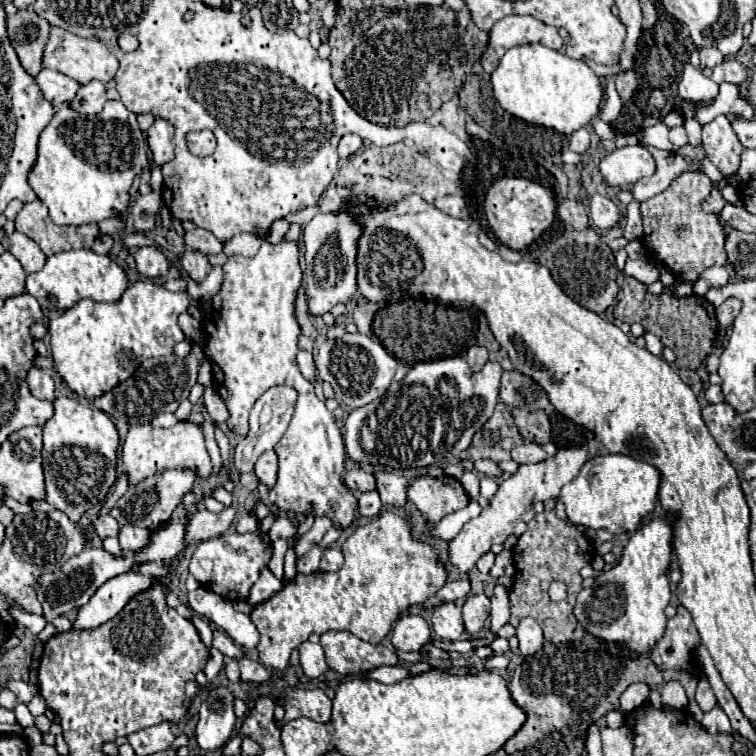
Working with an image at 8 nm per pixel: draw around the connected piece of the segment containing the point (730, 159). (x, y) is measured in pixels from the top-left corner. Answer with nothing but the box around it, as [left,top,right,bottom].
[703,116,745,176]

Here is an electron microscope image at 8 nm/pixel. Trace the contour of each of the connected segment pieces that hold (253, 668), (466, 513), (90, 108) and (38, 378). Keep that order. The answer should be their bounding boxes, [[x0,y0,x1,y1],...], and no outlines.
[[239,658,271,682],[429,500,479,540],[69,80,107,116],[27,366,55,400]]

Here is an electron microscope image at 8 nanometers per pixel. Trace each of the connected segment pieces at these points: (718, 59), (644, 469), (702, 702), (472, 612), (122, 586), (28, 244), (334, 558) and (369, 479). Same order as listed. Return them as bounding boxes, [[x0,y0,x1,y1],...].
[[699,46,723,68],[561,454,661,534],[695,676,717,712],[463,594,491,634],[73,560,175,630],[9,232,47,274],[319,544,343,572],[343,468,375,492]]

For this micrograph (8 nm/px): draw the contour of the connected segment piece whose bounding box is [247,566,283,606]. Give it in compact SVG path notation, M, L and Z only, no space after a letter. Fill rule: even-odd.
M263 566L263 568L261 568L261 578L259 578L257 584L253 586L247 602L249 602L251 606L257 606L257 604L269 600L269 598L271 598L275 592L279 592L281 588L283 588L281 580L277 580L277 578L273 576L273 572L269 570L269 566Z

